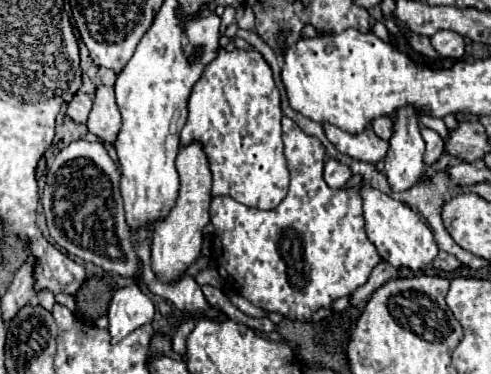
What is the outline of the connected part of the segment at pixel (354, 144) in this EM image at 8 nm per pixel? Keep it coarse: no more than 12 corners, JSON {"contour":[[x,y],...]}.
{"contour":[[326,123],[324,131],[340,153],[364,163],[386,157],[388,141],[368,127],[358,135]]}

